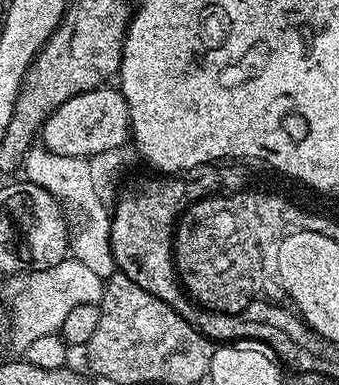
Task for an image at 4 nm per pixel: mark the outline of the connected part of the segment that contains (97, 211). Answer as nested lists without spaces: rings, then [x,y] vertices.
[[[41,144],[33,145],[23,158],[22,172],[25,179],[44,188],[54,197],[65,202],[74,212],[79,222],[71,233],[71,255],[78,262],[91,269],[102,279],[110,278],[117,273],[115,256],[111,248],[110,220],[112,217],[109,205],[104,196],[114,192],[112,180],[116,179],[124,162],[121,151],[109,150],[98,154],[96,158],[60,156]]]

